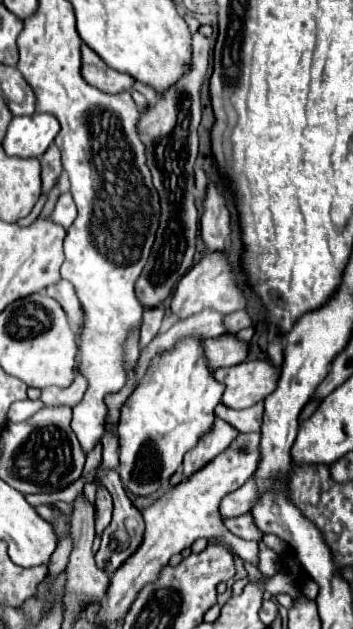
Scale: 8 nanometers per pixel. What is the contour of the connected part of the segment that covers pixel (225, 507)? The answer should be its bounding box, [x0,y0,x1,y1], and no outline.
[220,478,258,518]

